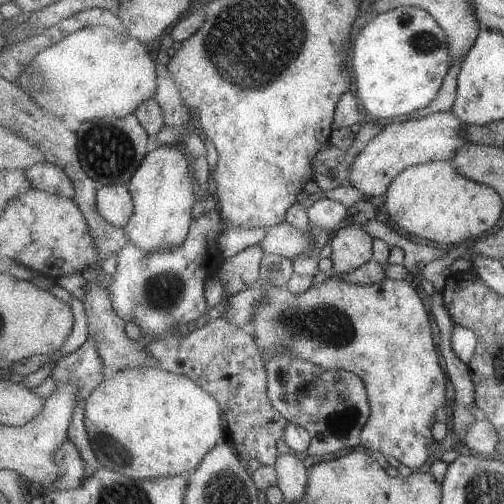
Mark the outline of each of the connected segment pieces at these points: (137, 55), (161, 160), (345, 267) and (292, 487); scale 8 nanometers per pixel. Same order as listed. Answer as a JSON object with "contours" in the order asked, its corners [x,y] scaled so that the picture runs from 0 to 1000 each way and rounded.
{"contours":[[[[179,52],[155,60],[121,83],[83,99],[58,129],[81,155],[89,155],[93,171],[109,179],[105,190],[91,188],[89,183],[69,183],[63,192],[73,200],[75,210],[85,218],[105,218],[125,230],[149,230],[159,244],[165,244],[165,238],[169,242],[185,238],[185,234],[248,234],[252,228],[268,226],[272,214],[286,202],[310,194],[312,175],[315,175],[306,95],[254,65],[212,56],[212,52]]],[[[357,284],[302,290],[254,361],[270,403],[270,423],[248,450],[256,464],[254,480],[268,480],[292,504],[308,504],[312,496],[347,496],[371,476],[387,435],[383,405],[395,393],[379,329],[379,312]]],[[[716,448],[685,450],[651,480],[661,528],[661,544],[685,544],[708,536],[740,508],[740,470],[720,458]]],[[[583,899],[558,901],[546,921],[550,929],[552,964],[558,966],[573,996],[601,992],[613,960],[613,923],[605,913],[593,913]]]]}

